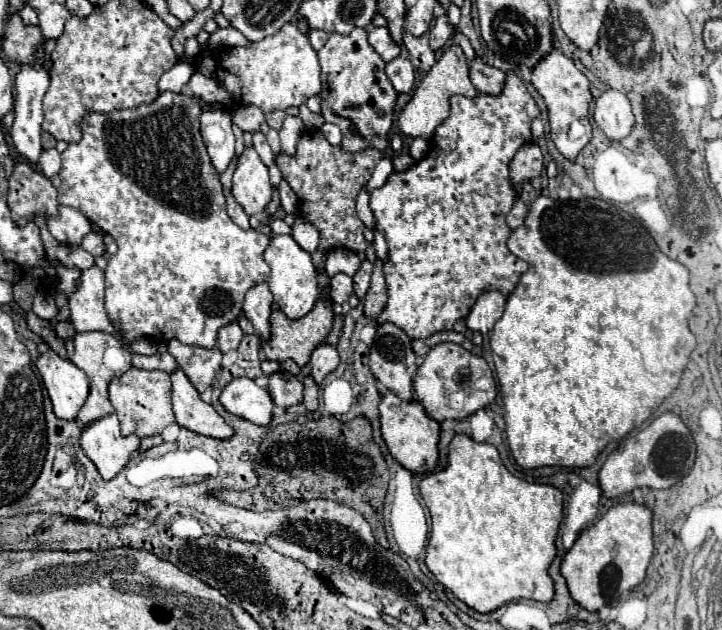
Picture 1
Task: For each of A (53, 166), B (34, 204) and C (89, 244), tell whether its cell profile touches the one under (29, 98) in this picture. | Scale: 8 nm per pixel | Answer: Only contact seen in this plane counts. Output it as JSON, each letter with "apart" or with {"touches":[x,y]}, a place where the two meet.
{"A":{"touches":[39,156]},"B":{"touches":[28,161]},"C":"apart"}

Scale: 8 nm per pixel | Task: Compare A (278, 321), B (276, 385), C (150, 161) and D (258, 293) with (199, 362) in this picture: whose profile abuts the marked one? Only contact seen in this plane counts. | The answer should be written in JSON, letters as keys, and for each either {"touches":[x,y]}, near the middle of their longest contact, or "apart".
{"A":"apart","B":"apart","C":{"touches":[190,344]},"D":"apart"}

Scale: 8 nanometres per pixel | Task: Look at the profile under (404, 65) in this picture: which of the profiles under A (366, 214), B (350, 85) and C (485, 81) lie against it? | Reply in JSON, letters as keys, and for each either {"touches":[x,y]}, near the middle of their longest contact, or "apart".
{"A":"apart","B":{"touches":[390,80]},"C":"apart"}

